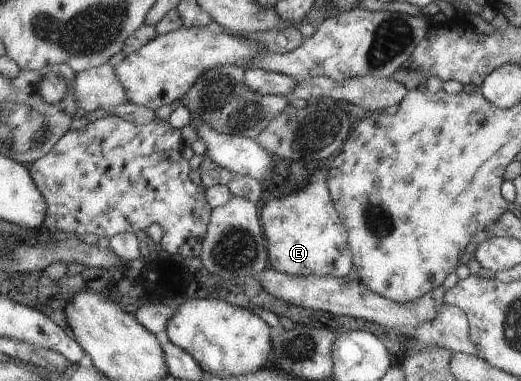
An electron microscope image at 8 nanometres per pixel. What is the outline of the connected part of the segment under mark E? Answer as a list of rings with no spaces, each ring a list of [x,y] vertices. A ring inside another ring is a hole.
[[[329,161],[310,177],[308,185],[300,191],[294,191],[286,197],[263,199],[261,202],[260,220],[266,239],[268,266],[276,272],[342,278],[354,266],[350,265],[347,229],[343,227],[327,189],[327,164]]]

